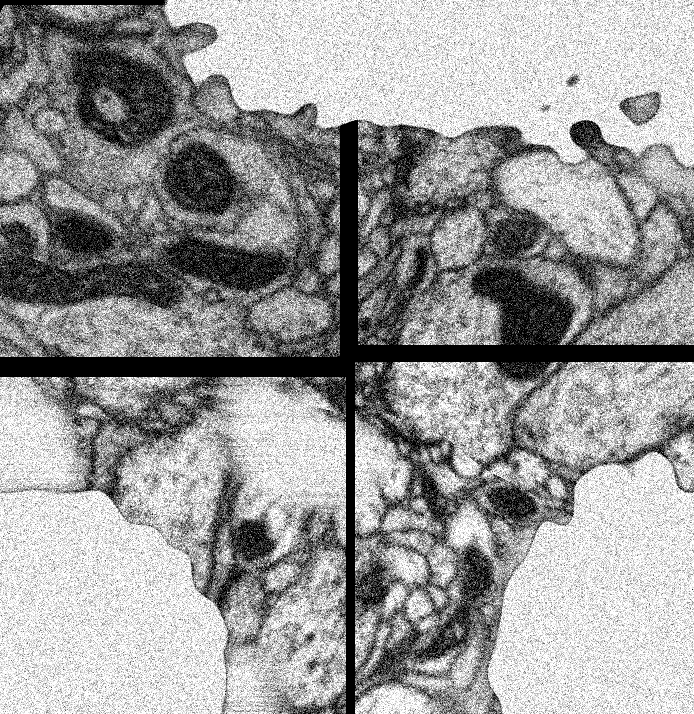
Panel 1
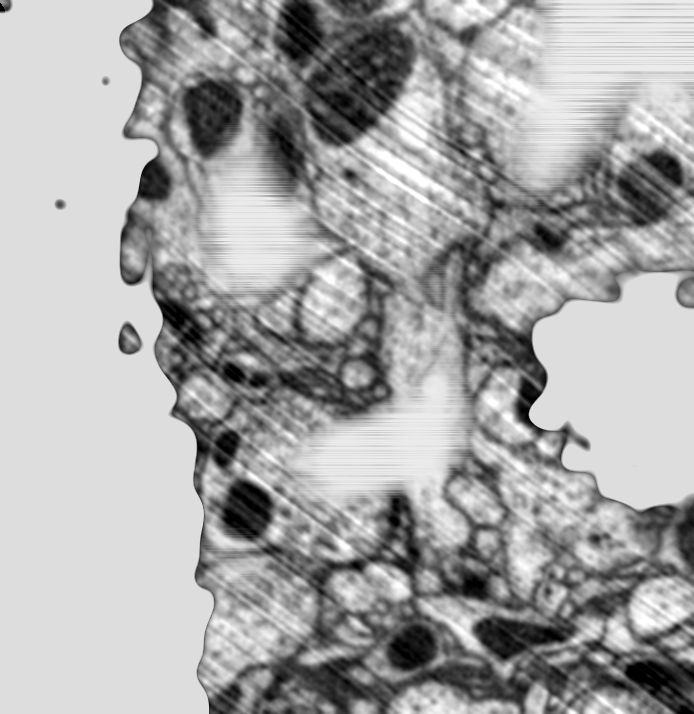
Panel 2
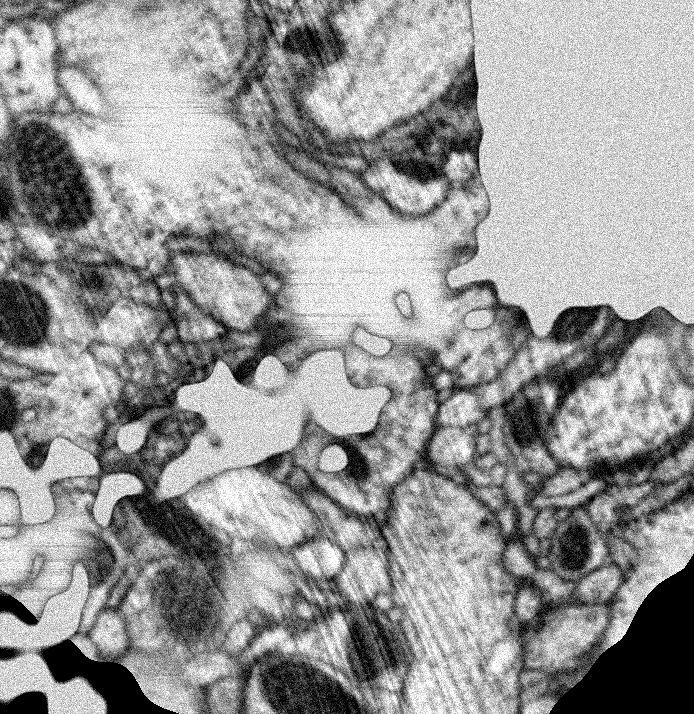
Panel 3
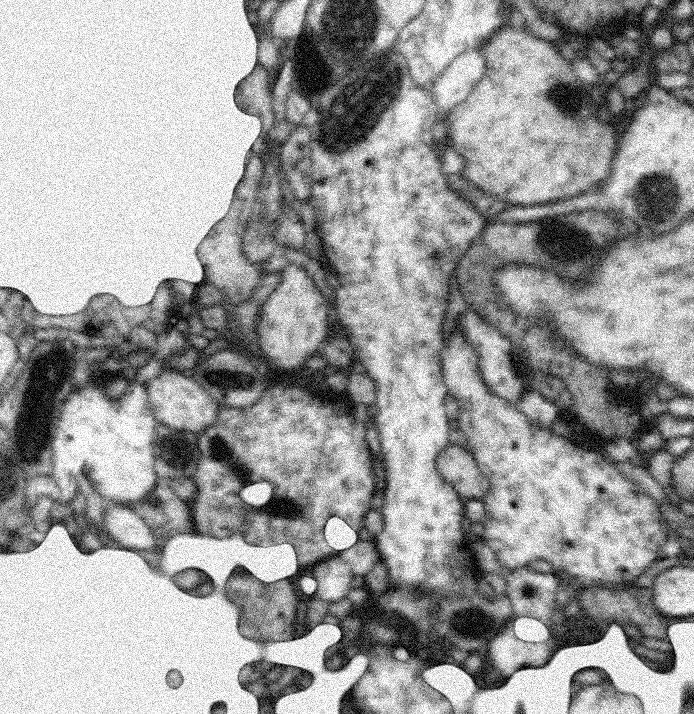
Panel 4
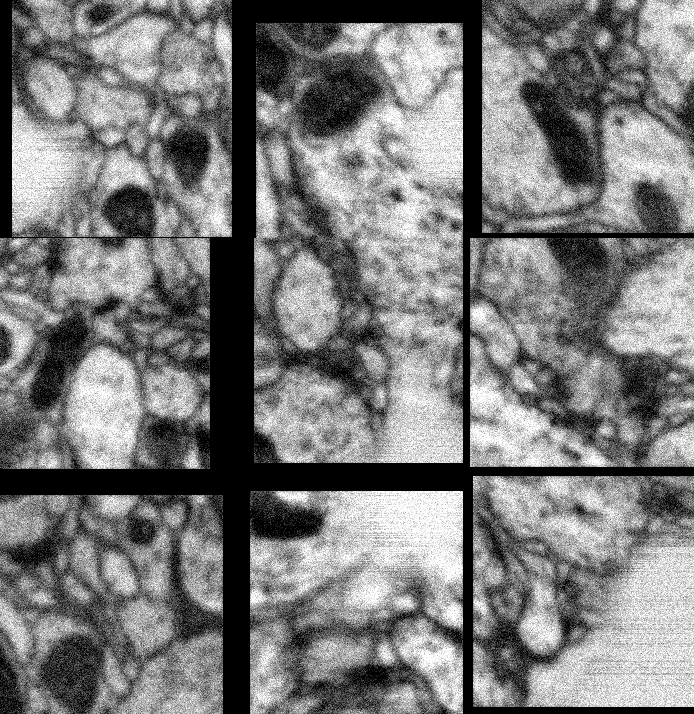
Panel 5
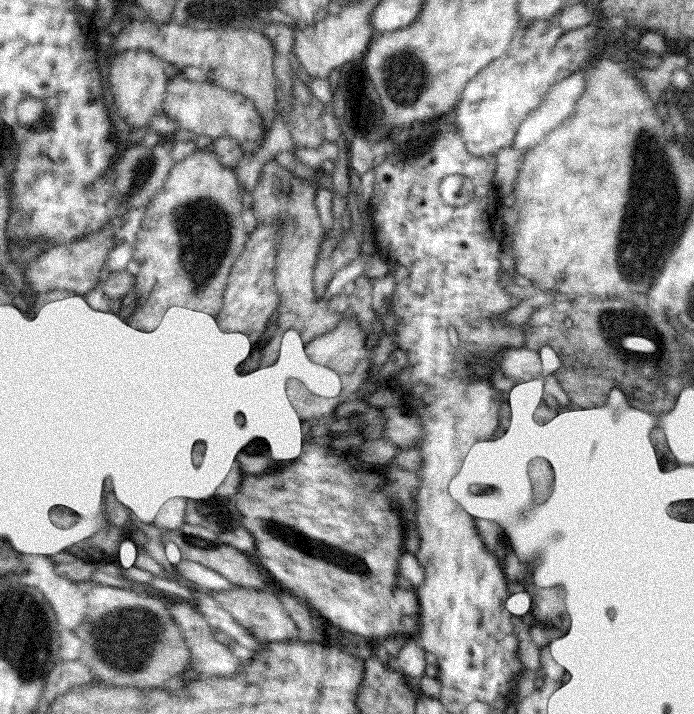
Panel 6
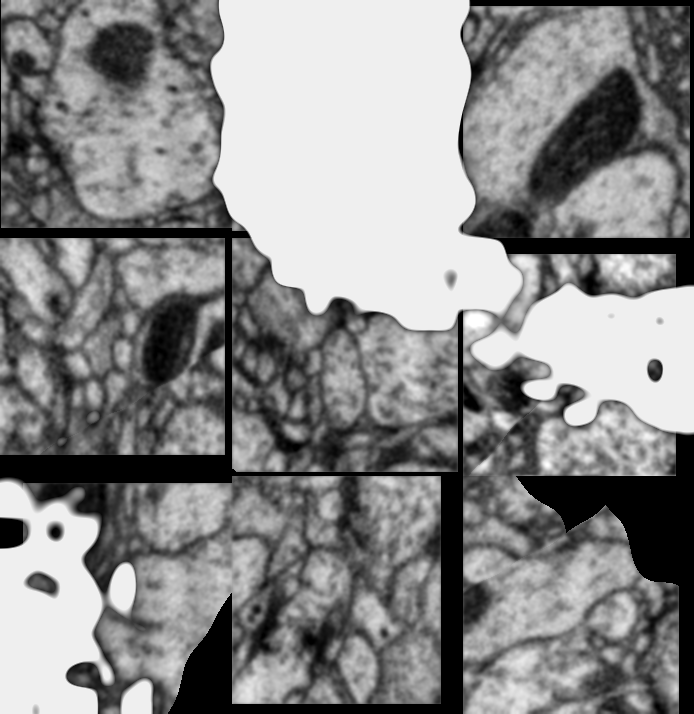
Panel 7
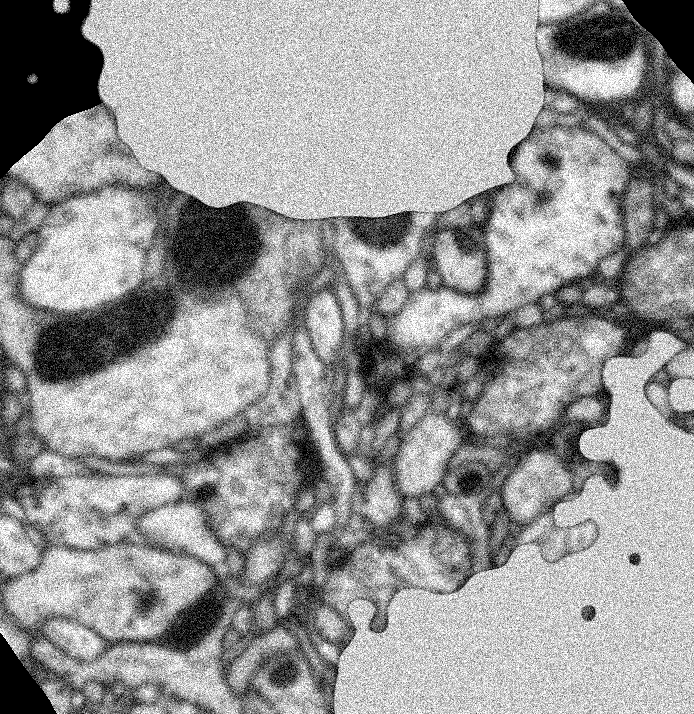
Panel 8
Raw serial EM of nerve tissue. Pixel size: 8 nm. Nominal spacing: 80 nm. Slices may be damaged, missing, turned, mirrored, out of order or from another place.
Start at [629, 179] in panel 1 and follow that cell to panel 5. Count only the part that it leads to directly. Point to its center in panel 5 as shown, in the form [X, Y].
[118, 573]

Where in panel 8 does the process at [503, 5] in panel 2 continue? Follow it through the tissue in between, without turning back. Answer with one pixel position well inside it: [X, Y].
[84, 512]

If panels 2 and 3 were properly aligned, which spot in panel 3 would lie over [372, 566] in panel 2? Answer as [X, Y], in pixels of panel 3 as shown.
[441, 412]

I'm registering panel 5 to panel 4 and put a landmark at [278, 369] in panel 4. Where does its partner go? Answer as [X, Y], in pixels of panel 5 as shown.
[294, 343]

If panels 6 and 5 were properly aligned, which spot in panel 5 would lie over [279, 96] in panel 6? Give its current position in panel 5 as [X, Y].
[170, 69]

